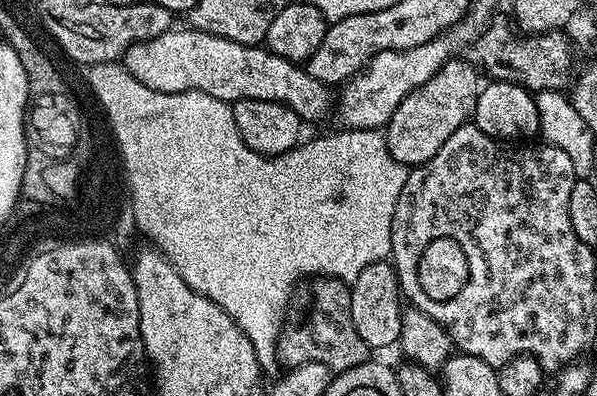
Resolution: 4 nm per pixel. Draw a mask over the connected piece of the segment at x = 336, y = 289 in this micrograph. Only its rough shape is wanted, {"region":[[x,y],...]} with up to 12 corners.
{"region":[[310,279],[314,305],[289,310],[278,337],[286,367],[340,374],[367,361],[350,285]]}

